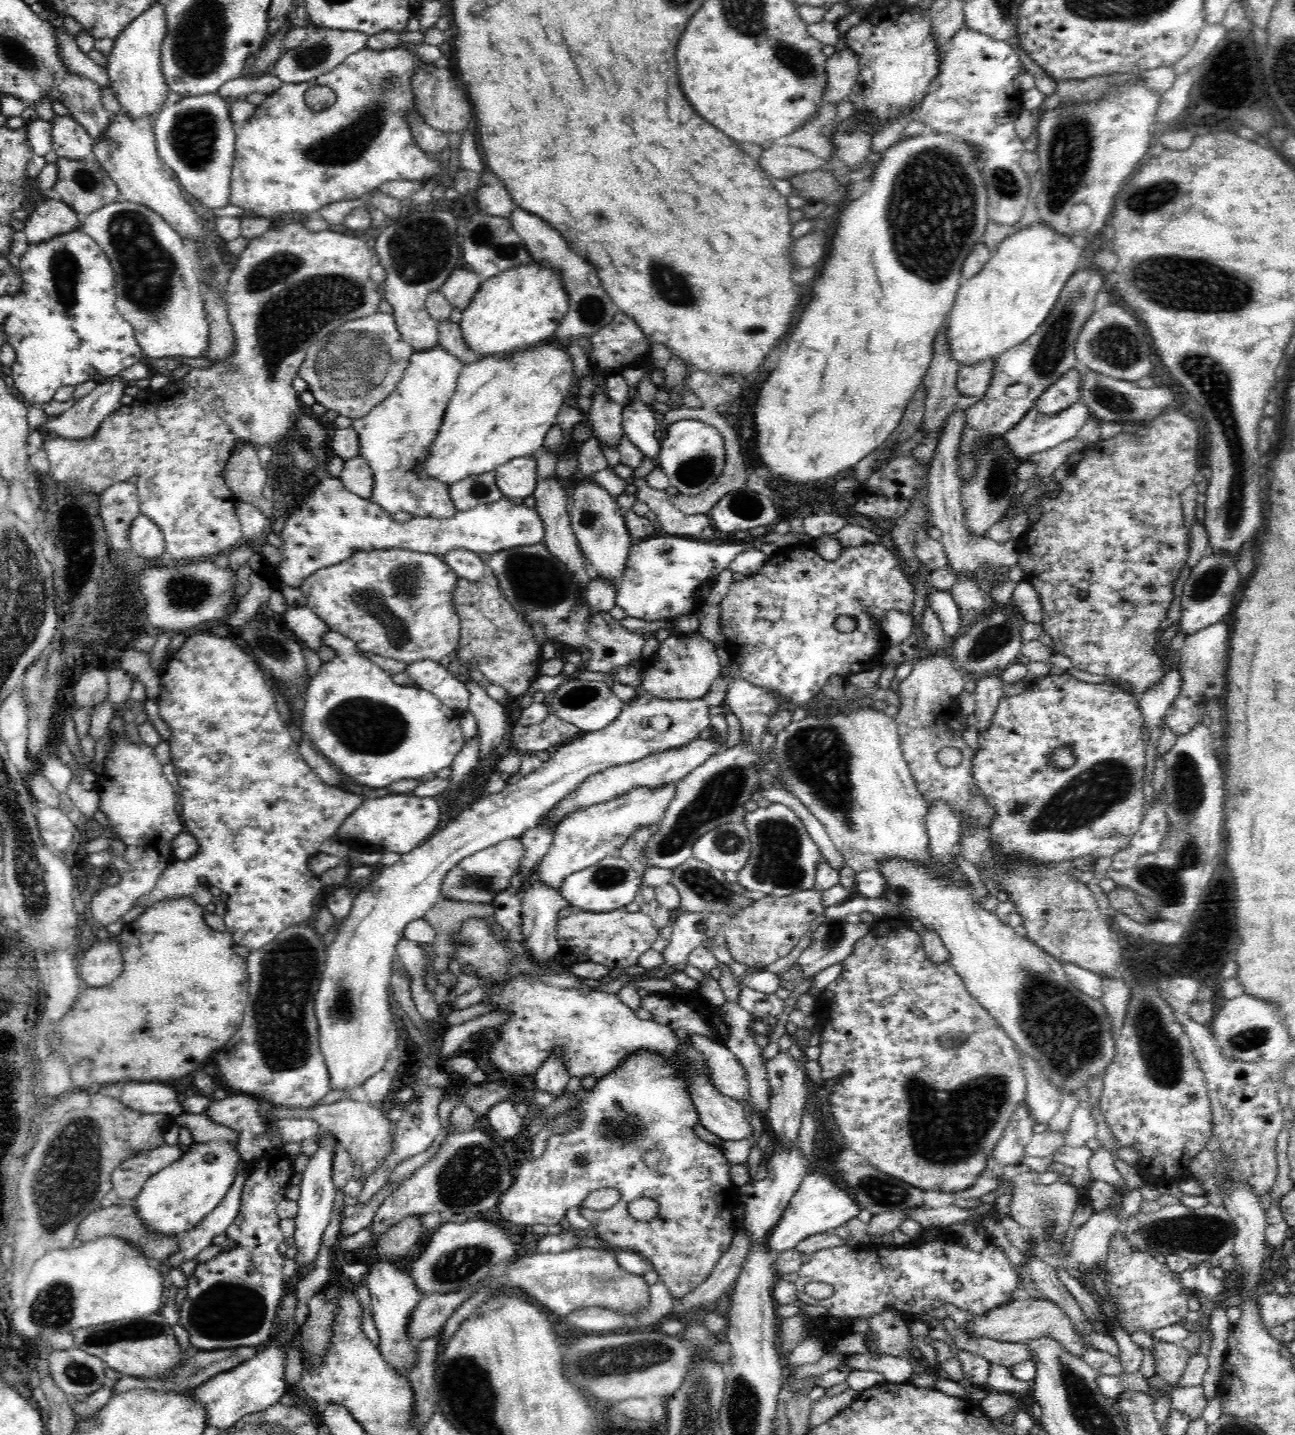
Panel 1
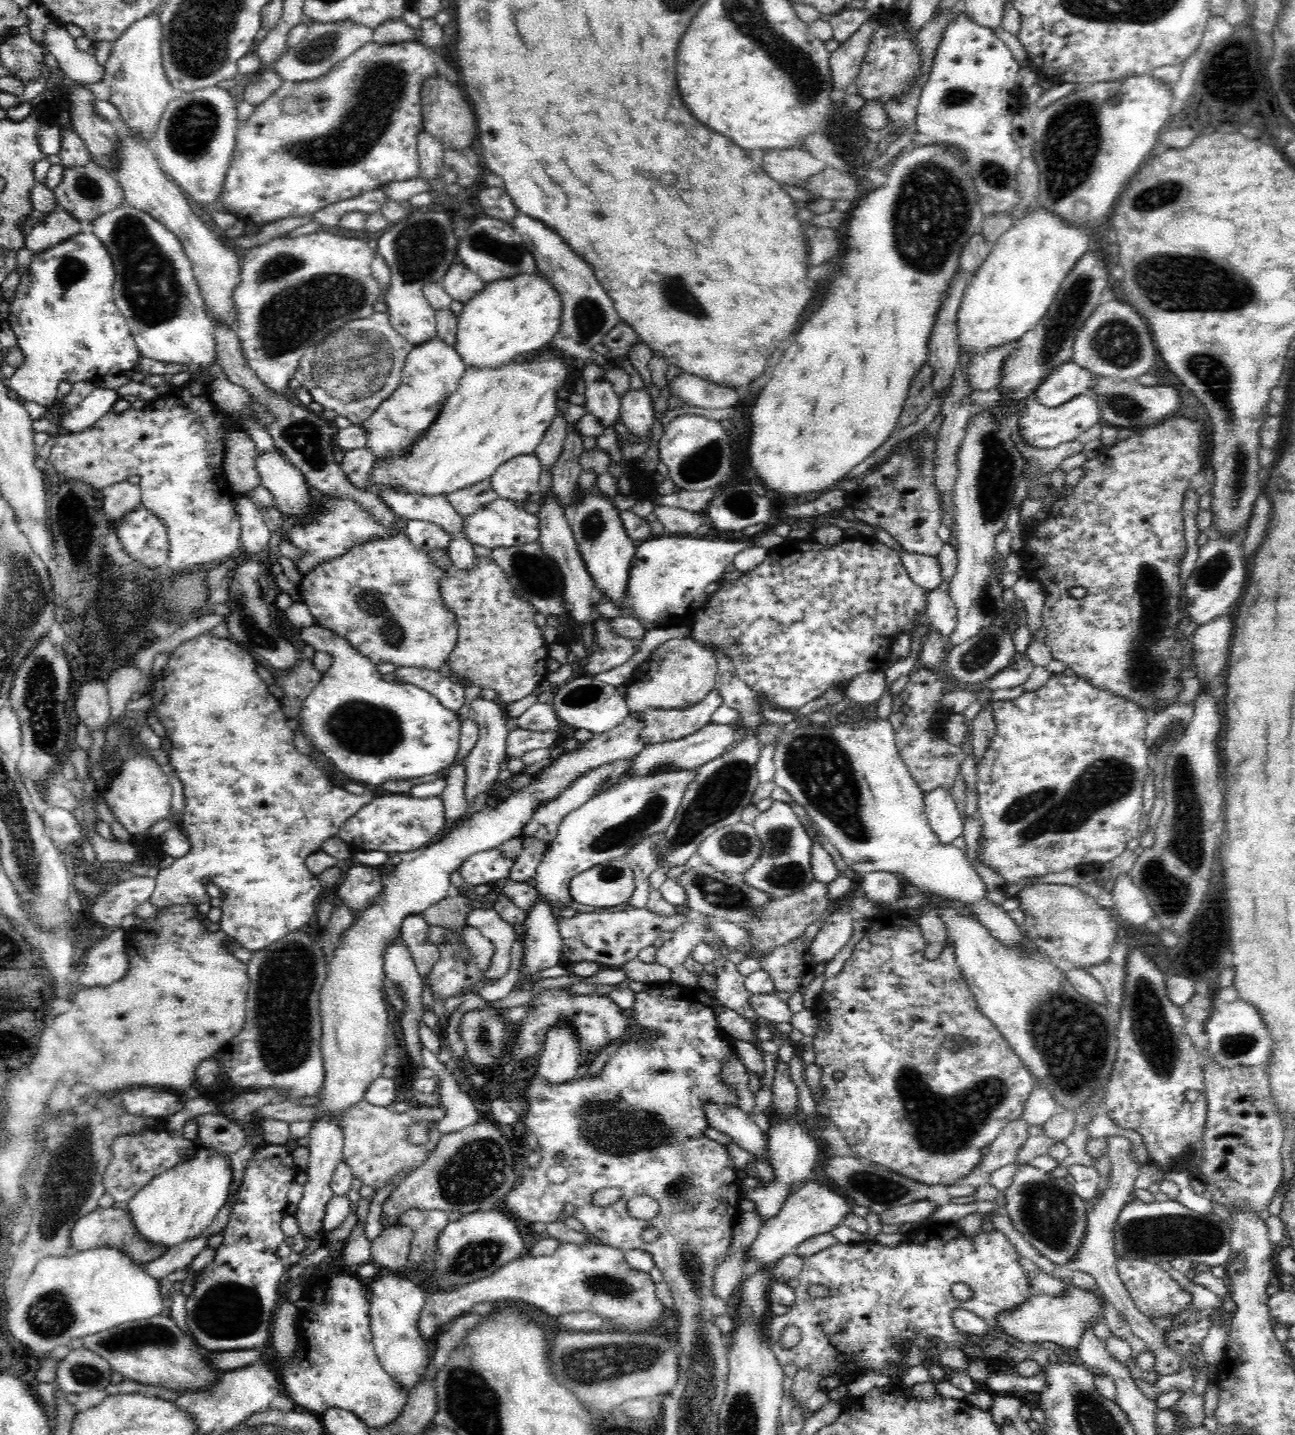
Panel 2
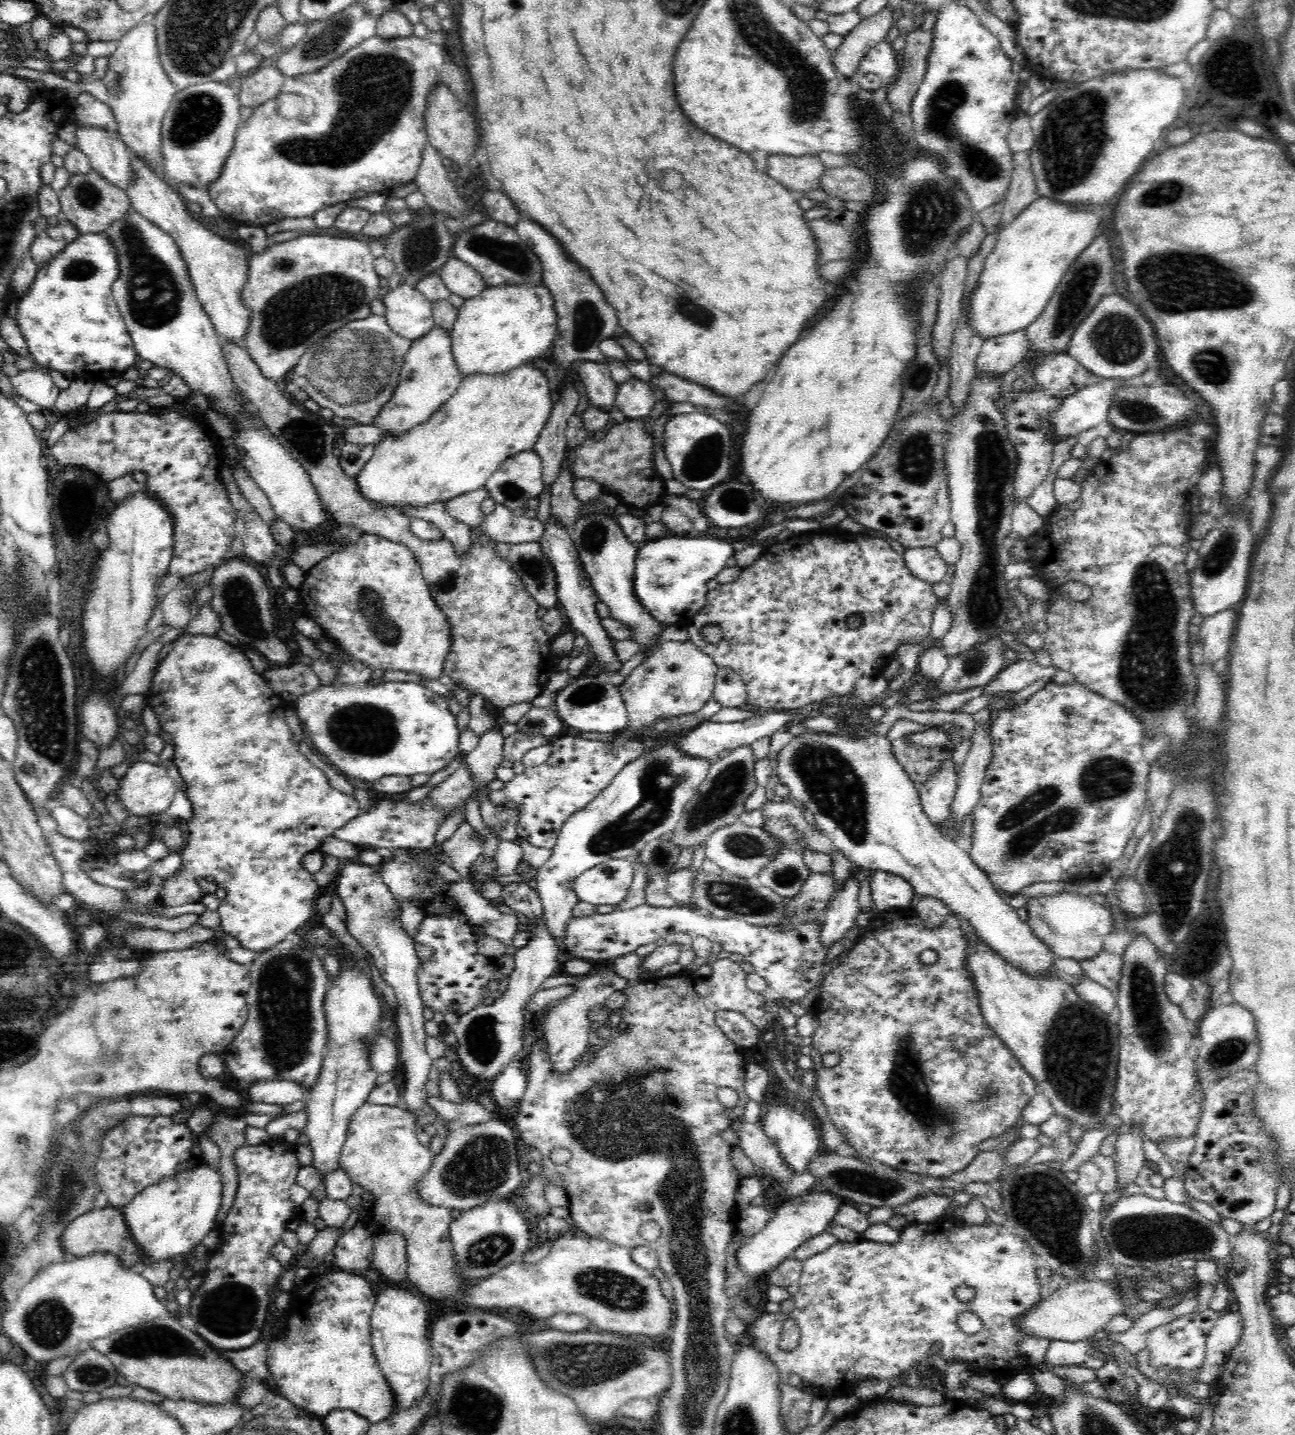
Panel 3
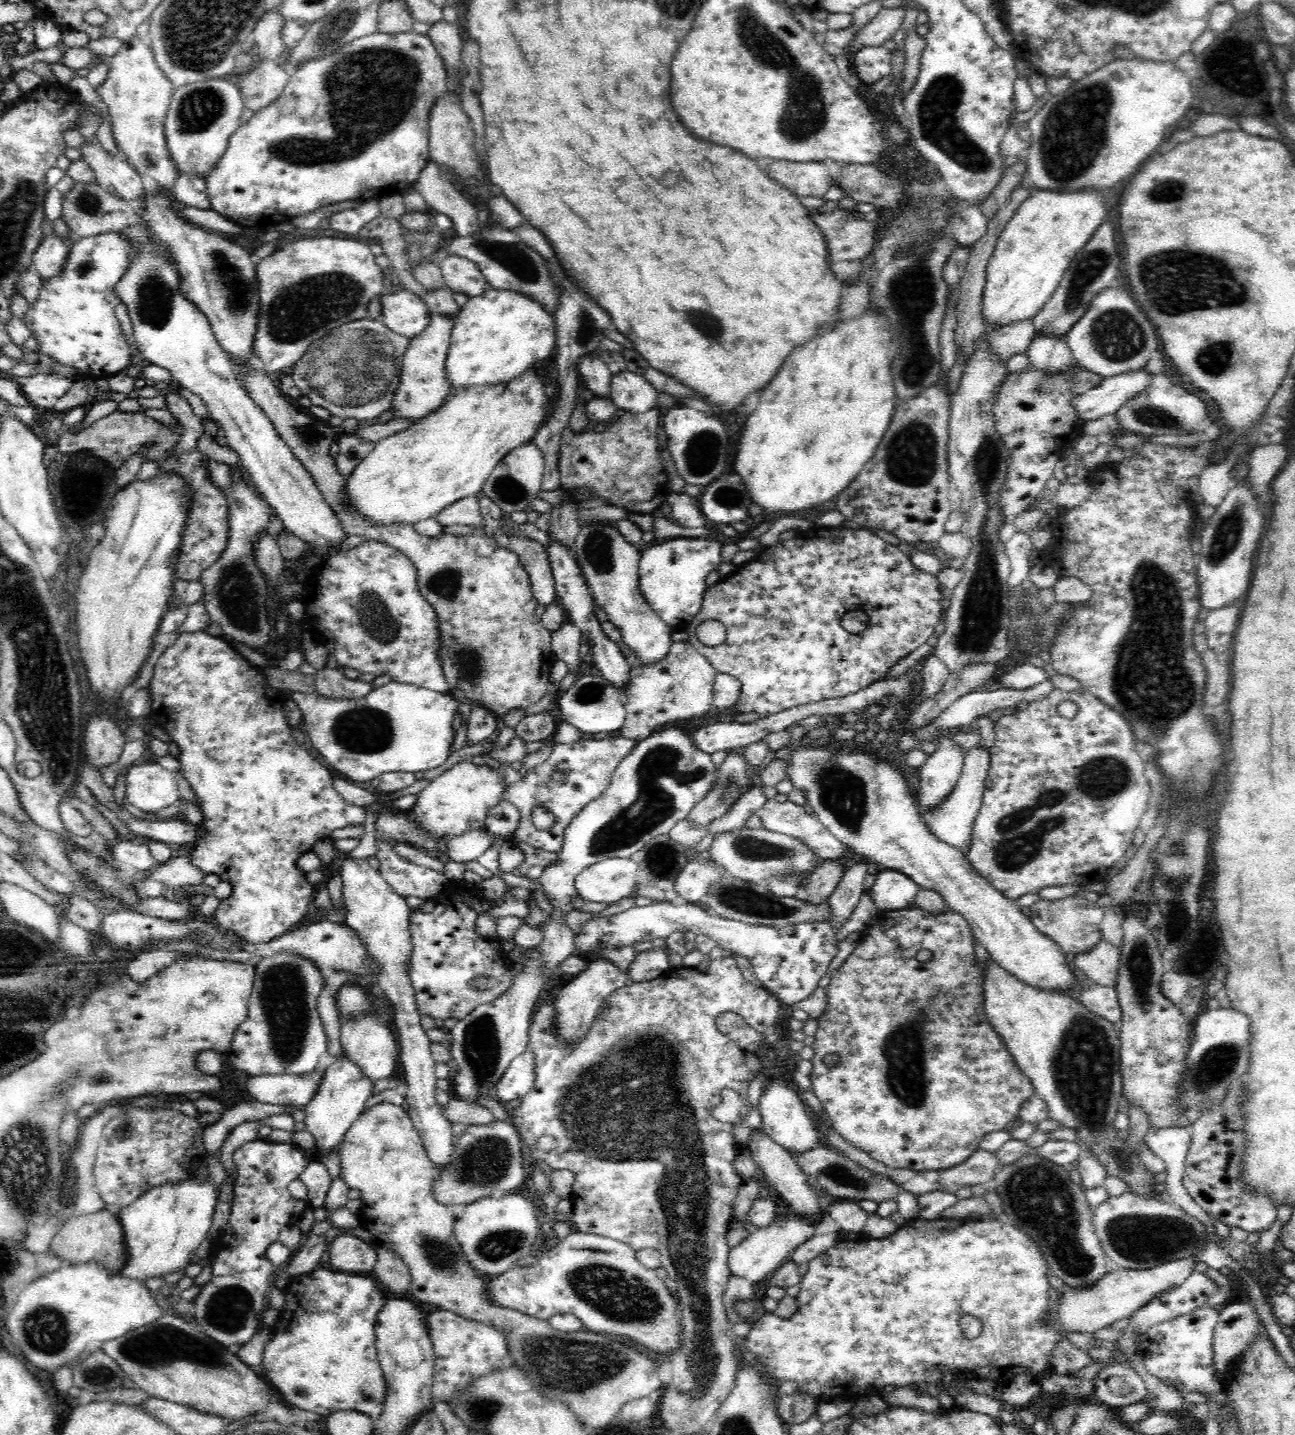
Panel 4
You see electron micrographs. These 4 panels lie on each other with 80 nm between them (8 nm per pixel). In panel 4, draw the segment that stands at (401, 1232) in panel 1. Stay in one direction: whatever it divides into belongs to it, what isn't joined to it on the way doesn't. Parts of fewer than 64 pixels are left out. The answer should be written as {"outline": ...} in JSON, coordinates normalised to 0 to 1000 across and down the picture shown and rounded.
{"outline":[[[289,866],[291,879],[288,884],[290,891],[307,903],[317,904],[317,888],[314,881],[298,866]]]}

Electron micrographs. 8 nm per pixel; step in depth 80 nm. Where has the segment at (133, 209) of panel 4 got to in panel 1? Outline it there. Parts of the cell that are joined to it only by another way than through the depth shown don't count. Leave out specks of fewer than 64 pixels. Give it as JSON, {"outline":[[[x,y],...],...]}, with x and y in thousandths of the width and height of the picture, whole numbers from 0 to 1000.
{"outline":[[[72,109],[64,111],[53,111],[46,110],[44,112],[45,126],[40,132],[41,136],[56,145],[61,151],[71,150],[71,148],[77,147],[81,143],[90,141],[92,137],[91,129],[80,119],[80,117]]]}

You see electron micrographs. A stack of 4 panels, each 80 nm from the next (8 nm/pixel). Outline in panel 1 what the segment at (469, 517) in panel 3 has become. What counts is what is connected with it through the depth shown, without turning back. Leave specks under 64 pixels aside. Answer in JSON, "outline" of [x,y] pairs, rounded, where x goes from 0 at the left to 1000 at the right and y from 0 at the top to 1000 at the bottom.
{"outline":[[[382,328],[361,332],[349,337],[347,345],[355,357],[366,354],[368,351],[383,350],[388,346],[382,335]]]}

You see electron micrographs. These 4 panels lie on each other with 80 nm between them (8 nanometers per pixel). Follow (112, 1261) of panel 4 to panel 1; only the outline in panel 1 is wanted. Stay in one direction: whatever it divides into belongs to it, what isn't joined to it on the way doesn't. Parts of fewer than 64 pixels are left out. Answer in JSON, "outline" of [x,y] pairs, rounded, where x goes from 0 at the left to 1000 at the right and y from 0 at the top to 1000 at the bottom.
{"outline":[[[101,837],[93,838],[93,839],[80,840],[74,842],[60,854],[59,865],[69,866],[81,862],[91,862],[99,865],[100,868],[106,870],[111,875],[116,877],[120,881],[126,879],[129,875],[137,871],[137,862],[130,862],[122,861],[110,854],[110,851],[106,847],[105,843]]]}

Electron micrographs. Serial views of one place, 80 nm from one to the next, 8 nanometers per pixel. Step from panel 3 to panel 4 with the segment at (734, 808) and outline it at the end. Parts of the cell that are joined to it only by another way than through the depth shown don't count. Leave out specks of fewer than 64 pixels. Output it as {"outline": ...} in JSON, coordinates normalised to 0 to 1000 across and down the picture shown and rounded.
{"outline":[[[573,524],[562,526],[558,533],[553,536],[553,545],[550,551],[537,560],[530,571],[546,576],[550,571],[559,569],[571,554],[579,551],[576,548],[581,549],[579,535]]]}

